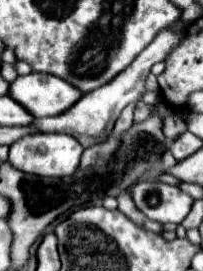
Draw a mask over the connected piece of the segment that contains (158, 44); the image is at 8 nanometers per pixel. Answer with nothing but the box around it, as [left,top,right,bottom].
[33,29,185,147]

